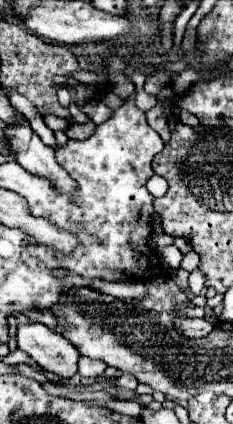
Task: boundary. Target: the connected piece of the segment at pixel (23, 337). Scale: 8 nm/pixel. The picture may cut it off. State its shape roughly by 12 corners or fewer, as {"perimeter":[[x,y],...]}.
{"perimeter":[[41,322],[17,324],[17,346],[39,366],[71,378],[79,352]]}

